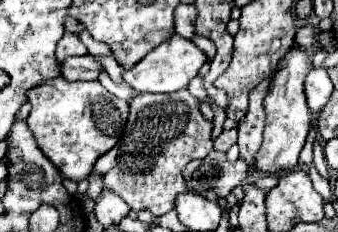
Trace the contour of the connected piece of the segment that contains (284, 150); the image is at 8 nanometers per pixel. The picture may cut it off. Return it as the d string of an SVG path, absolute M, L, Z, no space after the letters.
M291 48L283 58L281 58L281 68L275 72L273 82L269 86L269 94L263 100L265 106L265 130L263 130L263 144L259 152L255 154L255 166L261 172L283 172L283 170L293 170L299 162L299 152L305 146L305 140L309 136L309 130L313 126L313 114L307 106L305 98L305 76L313 70L311 54L303 48Z

